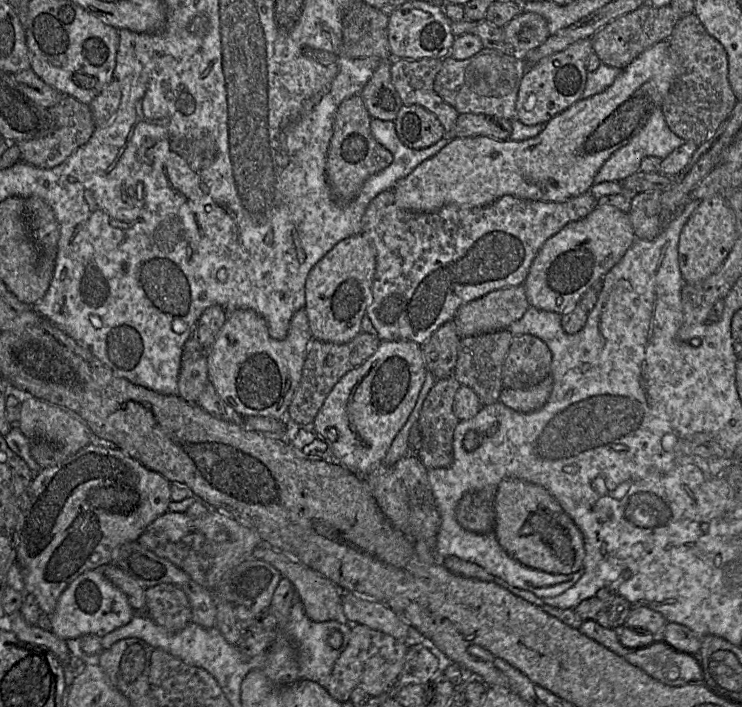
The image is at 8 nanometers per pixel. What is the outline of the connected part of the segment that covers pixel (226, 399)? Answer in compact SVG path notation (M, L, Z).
M304 308L293 314L283 340L273 339L269 335L265 319L256 311L237 309L229 312L214 343L206 350L208 381L225 407L235 414L279 419L287 415L312 339Z

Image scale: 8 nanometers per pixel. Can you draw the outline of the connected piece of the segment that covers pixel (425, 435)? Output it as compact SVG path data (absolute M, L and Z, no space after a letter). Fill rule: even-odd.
M454 375L436 380L427 394L416 423L419 430L419 444L414 454L427 468L448 468L453 462L453 435L459 419L453 411L456 392L461 384Z

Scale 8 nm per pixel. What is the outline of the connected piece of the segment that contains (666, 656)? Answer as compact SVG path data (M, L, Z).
M661 639L633 650L623 658L668 686L702 684L702 668L698 656L675 650Z

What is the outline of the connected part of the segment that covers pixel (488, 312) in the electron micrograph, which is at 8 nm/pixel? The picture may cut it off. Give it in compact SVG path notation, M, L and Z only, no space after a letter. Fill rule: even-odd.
M523 285L493 291L461 306L452 320L461 338L509 329L530 307Z

